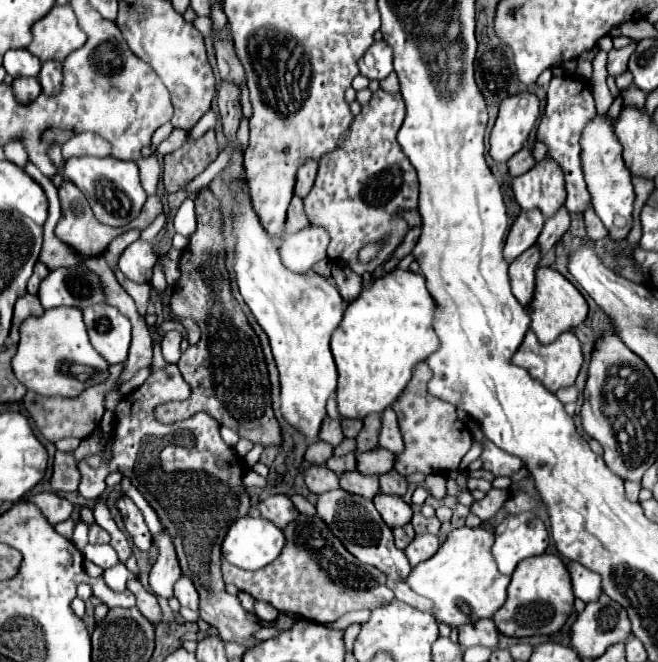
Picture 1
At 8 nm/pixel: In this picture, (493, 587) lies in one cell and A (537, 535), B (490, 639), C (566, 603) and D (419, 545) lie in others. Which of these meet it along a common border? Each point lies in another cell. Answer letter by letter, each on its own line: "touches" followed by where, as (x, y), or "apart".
A: touches (494, 557)
B: touches (474, 622)
C: touches (498, 609)
D: touches (430, 557)

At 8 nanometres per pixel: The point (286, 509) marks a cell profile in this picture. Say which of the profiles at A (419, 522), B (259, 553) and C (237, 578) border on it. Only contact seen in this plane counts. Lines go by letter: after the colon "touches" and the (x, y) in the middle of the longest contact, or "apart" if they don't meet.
A: apart
B: touches (270, 520)
C: touches (291, 520)

